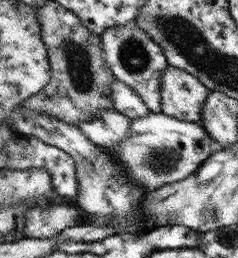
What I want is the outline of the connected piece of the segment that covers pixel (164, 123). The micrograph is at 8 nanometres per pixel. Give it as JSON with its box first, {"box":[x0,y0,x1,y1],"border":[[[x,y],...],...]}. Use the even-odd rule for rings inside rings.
{"box":[105,111,222,192],"border":[[[150,111],[144,118],[133,119],[132,134],[120,146],[105,149],[122,162],[134,182],[149,192],[194,175],[222,146],[212,140],[211,134],[199,122],[178,120],[163,112]]]}

